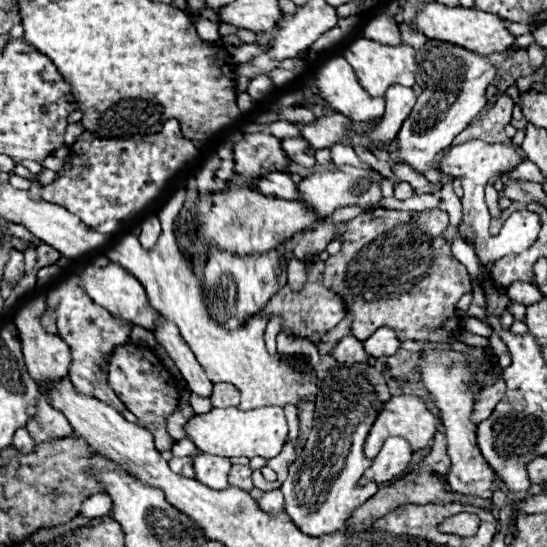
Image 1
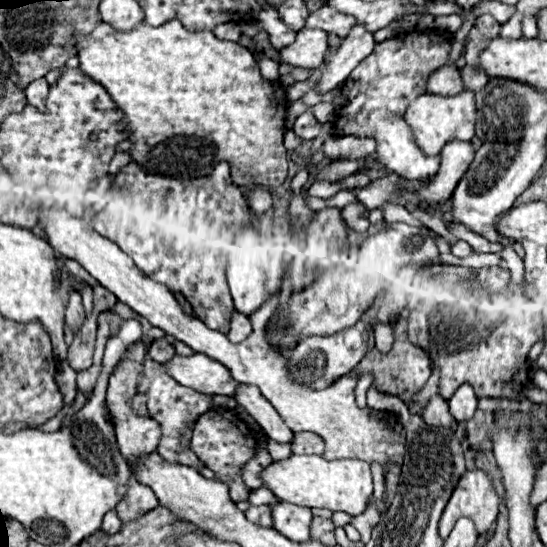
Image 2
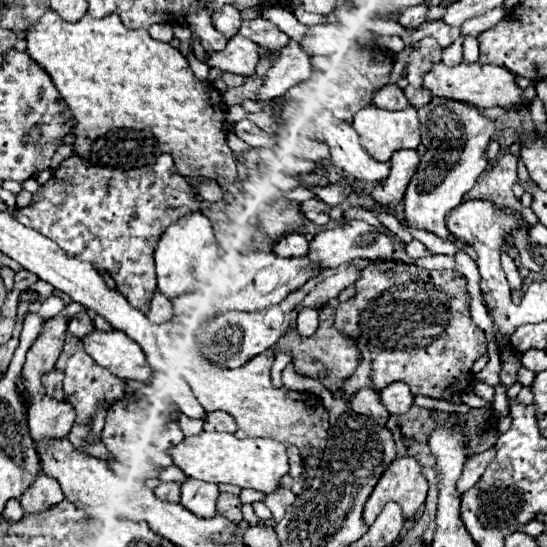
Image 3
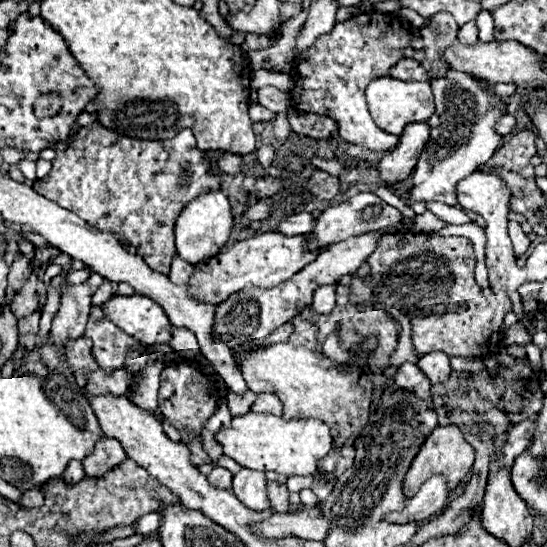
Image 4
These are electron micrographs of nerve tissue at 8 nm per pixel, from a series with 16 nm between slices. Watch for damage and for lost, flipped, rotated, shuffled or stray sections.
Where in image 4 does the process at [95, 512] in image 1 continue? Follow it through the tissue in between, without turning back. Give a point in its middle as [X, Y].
[151, 522]

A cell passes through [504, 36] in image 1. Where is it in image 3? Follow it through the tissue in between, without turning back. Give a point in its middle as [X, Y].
[484, 86]

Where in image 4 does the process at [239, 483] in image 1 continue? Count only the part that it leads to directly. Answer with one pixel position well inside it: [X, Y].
[278, 493]

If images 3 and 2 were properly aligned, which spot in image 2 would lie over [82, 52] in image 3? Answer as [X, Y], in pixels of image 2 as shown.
[139, 61]

